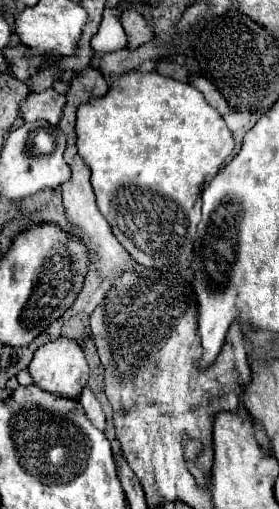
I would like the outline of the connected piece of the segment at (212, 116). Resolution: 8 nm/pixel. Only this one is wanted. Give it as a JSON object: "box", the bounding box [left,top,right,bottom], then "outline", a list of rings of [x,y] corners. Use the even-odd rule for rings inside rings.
{"box":[76,70,234,268],"outline":[[[128,70],[122,76],[118,76],[112,82],[112,86],[108,88],[108,94],[104,94],[104,98],[92,98],[92,102],[86,102],[84,106],[80,106],[80,110],[76,114],[78,114],[78,120],[76,120],[78,154],[84,158],[84,162],[92,170],[92,186],[94,186],[96,202],[98,202],[100,212],[108,220],[114,236],[134,256],[134,260],[146,268],[164,268],[164,266],[176,266],[176,264],[186,266],[186,260],[192,256],[196,226],[200,222],[200,206],[202,206],[200,192],[204,188],[204,182],[206,182],[206,178],[214,178],[218,174],[218,170],[222,168],[222,164],[230,158],[230,154],[234,150],[234,138],[232,138],[230,130],[226,128],[224,118],[204,100],[202,92],[198,92],[194,86],[190,86],[186,82],[178,82],[168,76],[162,76],[158,72],[140,72],[140,70]]]}

